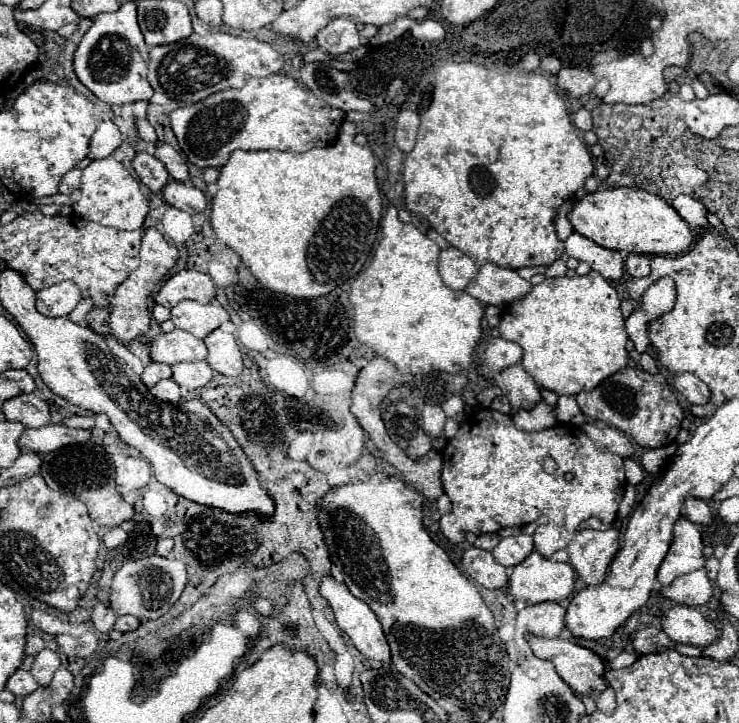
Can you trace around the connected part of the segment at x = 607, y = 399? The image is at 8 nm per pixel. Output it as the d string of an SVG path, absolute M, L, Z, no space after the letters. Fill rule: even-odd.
M623 367L621 371L609 375L591 391L581 391L575 395L581 413L591 419L601 419L627 435L631 435L641 447L655 449L667 443L675 443L683 419L683 409L679 407L675 395L667 387L661 375L649 375L643 369Z

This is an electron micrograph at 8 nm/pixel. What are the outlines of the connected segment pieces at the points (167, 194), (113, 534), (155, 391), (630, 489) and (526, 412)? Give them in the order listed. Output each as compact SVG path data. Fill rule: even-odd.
M169 179L163 185L161 195L163 195L167 205L173 205L173 207L177 207L181 211L187 211L187 213L201 213L207 205L207 199L205 199L203 191L193 187L189 181L179 183L175 179Z
M113 527L113 529L109 529L105 535L103 535L103 541L105 541L105 545L107 547L117 547L121 541L123 541L123 529L121 527Z
M163 379L157 385L153 385L149 391L151 391L151 395L155 395L157 399L163 399L163 401L177 401L181 397L181 387L173 379Z
M627 485L625 497L623 497L621 507L619 507L619 517L621 515L629 515L633 511L633 507L635 507L635 487L633 485Z
M539 401L535 407L515 411L513 423L521 431L543 431L547 427L553 427L557 423L557 417L551 405L547 405L545 401Z

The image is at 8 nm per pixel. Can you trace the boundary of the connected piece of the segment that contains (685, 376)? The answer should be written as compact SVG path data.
M677 373L673 375L673 387L689 401L689 403L705 403L709 399L709 389L703 385L701 391L701 379L691 373Z

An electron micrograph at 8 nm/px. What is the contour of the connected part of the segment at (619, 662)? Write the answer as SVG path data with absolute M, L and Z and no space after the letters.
M621 651L615 659L607 661L607 669L621 669L621 667L629 667L633 661L637 659L637 653L627 653L627 651Z

